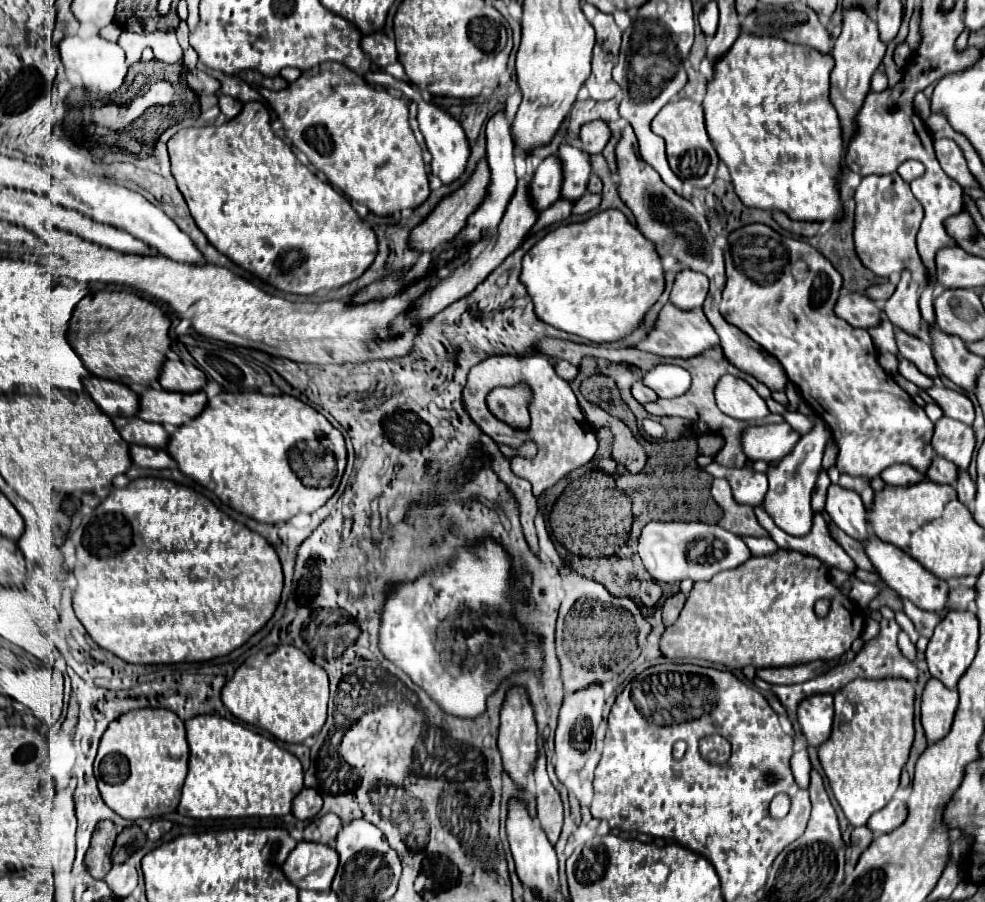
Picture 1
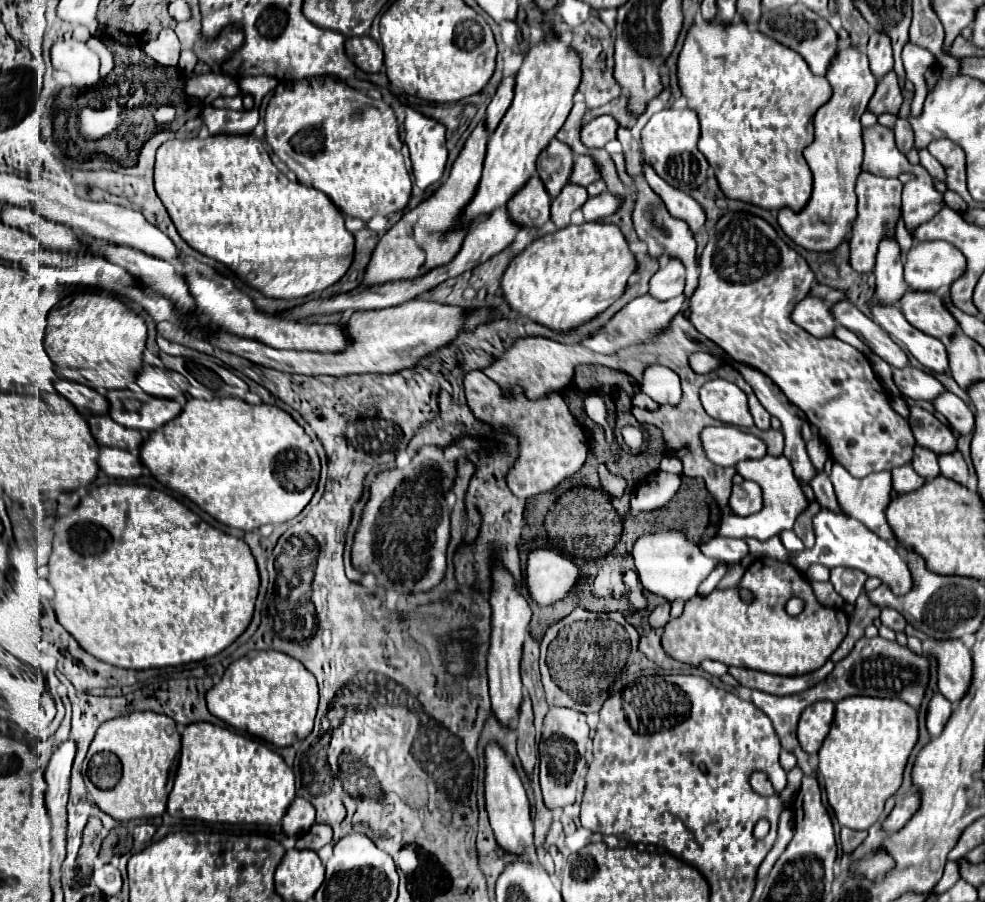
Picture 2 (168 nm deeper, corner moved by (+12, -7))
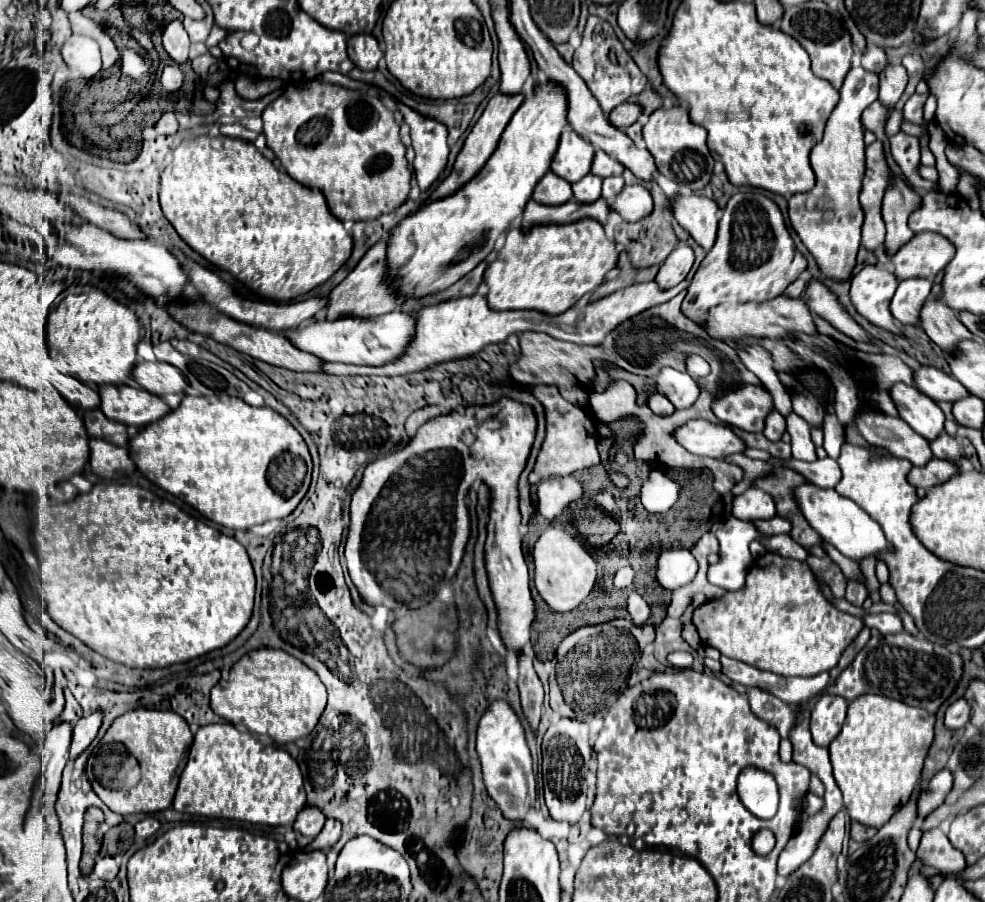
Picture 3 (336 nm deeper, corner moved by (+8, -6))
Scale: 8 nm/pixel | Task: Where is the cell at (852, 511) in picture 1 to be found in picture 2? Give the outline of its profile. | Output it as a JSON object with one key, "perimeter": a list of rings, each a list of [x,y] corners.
{"perimeter":[[[818,473],[816,479],[814,479],[814,483],[810,483],[810,487],[812,487],[812,491],[814,491],[814,495],[816,495],[816,501],[820,503],[822,509],[830,509],[830,511],[834,509],[836,513],[844,513],[842,507],[840,507],[838,501],[836,501],[834,489],[832,489],[830,479],[828,479],[826,473]]]}

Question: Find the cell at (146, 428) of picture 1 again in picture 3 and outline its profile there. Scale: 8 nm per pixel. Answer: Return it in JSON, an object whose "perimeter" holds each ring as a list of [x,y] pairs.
{"perimeter":[[[94,408],[94,410],[86,410],[82,414],[82,420],[84,420],[84,426],[88,430],[88,434],[94,438],[102,438],[110,444],[118,444],[122,448],[128,446],[128,434],[126,434],[126,426],[106,418],[102,412],[98,412],[100,408]]]}

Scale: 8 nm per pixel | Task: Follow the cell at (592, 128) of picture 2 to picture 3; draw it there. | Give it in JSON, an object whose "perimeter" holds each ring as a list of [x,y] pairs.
{"perimeter":[[[620,104],[618,108],[614,108],[614,112],[610,112],[610,120],[614,120],[614,124],[618,124],[618,128],[626,130],[630,124],[634,124],[638,118],[642,116],[642,106],[640,104]]]}

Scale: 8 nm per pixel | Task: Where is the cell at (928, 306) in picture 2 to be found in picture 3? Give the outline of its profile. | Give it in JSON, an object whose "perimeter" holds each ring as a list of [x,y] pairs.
{"perimeter":[[[926,278],[902,280],[890,302],[892,316],[902,324],[918,324],[918,308],[922,308],[922,302],[930,296],[930,288],[932,282]]]}

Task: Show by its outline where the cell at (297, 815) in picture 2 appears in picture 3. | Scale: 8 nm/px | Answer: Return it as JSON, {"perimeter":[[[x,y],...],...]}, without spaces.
{"perimeter":[[[306,806],[298,814],[298,820],[294,822],[294,832],[298,836],[300,848],[306,848],[310,844],[310,840],[314,840],[320,834],[320,830],[324,826],[324,820],[326,818],[322,816],[322,812],[318,808],[310,808],[310,806]]]}

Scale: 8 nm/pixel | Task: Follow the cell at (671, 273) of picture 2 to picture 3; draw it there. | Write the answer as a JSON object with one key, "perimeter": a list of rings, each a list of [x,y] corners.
{"perimeter":[[[680,246],[670,252],[666,262],[660,266],[656,282],[660,288],[672,288],[682,282],[694,264],[694,252],[690,246]]]}

